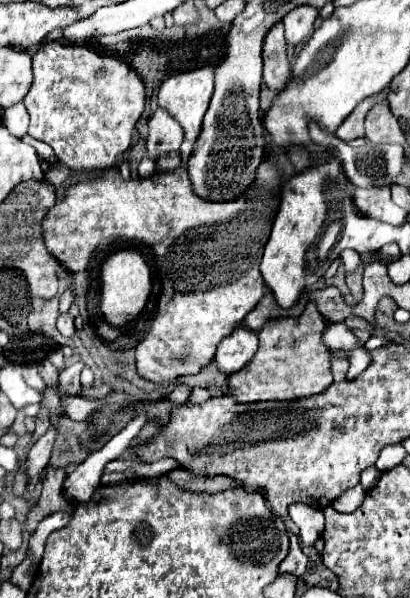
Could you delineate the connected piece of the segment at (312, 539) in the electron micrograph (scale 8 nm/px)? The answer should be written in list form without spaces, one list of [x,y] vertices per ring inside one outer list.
[[[292,503],[288,507],[288,515],[298,525],[302,543],[312,547],[320,539],[320,535],[322,535],[322,527],[324,527],[322,511],[314,509],[310,505],[304,505],[304,503]]]

